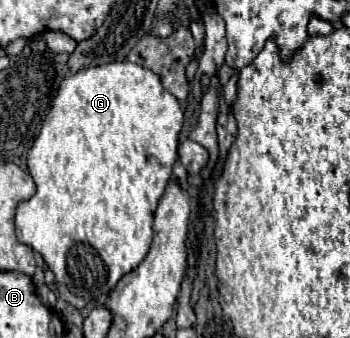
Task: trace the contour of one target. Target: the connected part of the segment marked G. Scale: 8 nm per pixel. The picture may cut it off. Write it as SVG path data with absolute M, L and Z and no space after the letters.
M116 61L116 63L108 63L108 65L88 67L88 69L82 69L82 71L74 73L62 81L62 85L60 85L60 89L52 101L52 109L44 119L40 135L36 137L34 145L28 151L28 171L36 183L36 193L28 201L20 203L18 211L16 211L16 235L18 235L18 239L22 243L30 245L34 251L38 251L44 257L50 271L56 275L56 283L64 283L74 295L78 295L86 301L92 301L92 299L106 297L112 291L112 287L120 281L122 275L130 273L130 269L140 265L140 261L146 257L150 243L152 243L154 211L158 207L160 197L166 191L166 185L170 183L172 165L178 157L176 149L178 149L178 141L180 141L182 123L184 123L184 115L182 115L178 99L162 87L162 81L154 71L140 67L136 63Z

